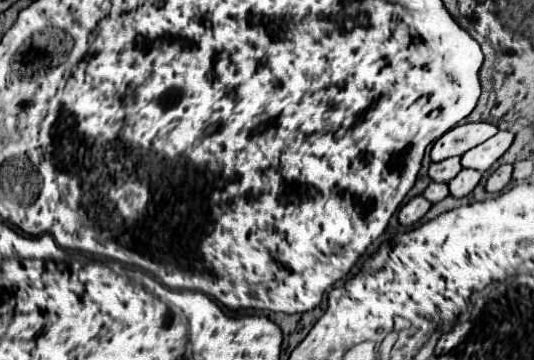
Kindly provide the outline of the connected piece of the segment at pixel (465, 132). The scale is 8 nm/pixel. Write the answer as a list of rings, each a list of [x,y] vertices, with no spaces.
[[[482,121],[482,123],[458,125],[434,143],[434,147],[430,151],[430,159],[436,163],[436,161],[444,161],[448,157],[462,157],[468,149],[484,143],[486,139],[494,137],[496,133],[498,133],[498,127],[494,123]]]

